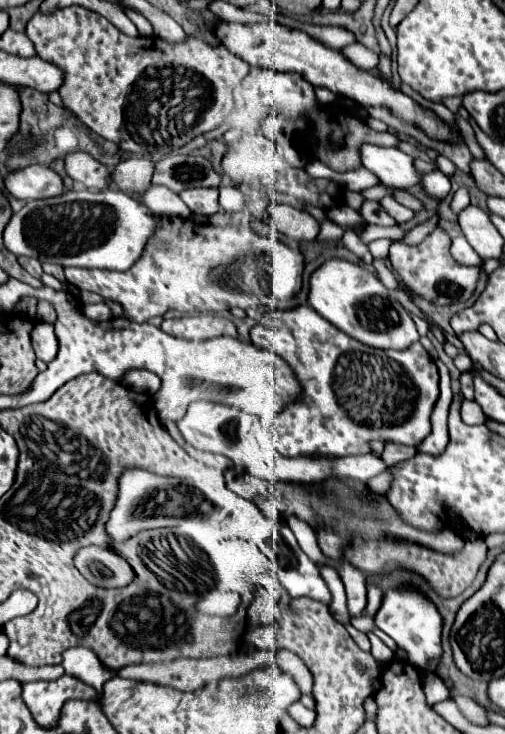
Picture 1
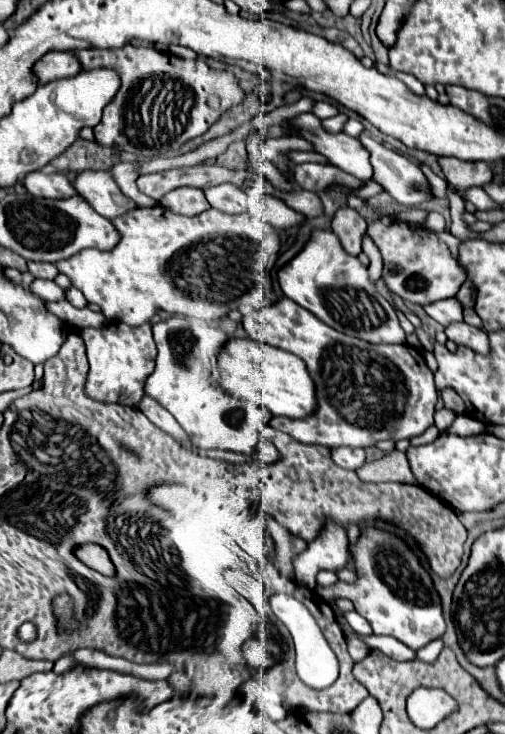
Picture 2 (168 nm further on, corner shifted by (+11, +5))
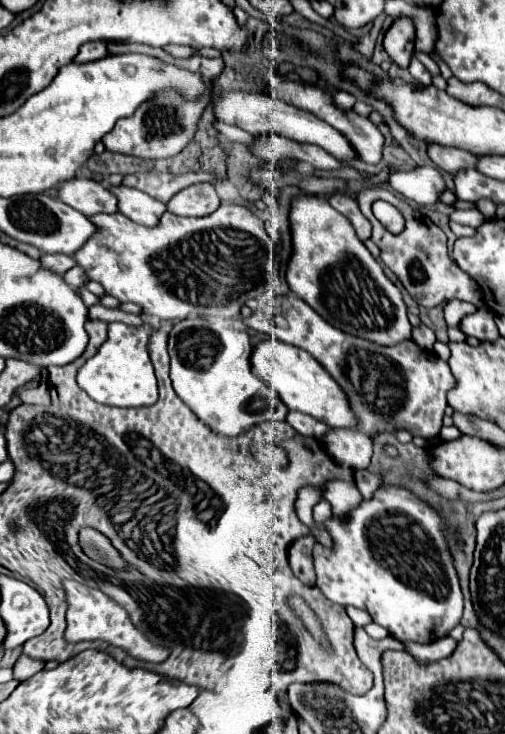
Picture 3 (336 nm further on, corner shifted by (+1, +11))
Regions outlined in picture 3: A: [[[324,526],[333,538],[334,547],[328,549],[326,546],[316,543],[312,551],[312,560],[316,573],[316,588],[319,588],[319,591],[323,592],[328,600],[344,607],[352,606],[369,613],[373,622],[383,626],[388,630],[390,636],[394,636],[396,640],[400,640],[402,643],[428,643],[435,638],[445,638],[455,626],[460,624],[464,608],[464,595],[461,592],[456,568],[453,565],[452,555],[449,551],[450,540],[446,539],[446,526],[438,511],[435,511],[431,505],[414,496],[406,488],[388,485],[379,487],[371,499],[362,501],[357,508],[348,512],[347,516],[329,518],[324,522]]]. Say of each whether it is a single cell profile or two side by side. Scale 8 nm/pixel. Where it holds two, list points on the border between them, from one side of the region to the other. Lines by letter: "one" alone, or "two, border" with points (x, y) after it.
A: one

